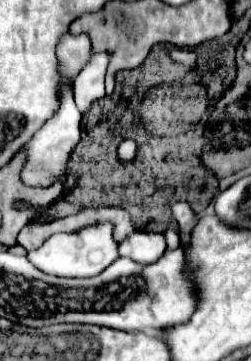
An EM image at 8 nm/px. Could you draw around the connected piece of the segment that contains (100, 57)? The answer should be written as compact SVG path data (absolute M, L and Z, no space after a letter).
M96 54L86 68L76 76L74 80L74 100L76 106L82 114L90 112L92 102L106 96L104 82L106 75L106 66L108 66L108 54Z

